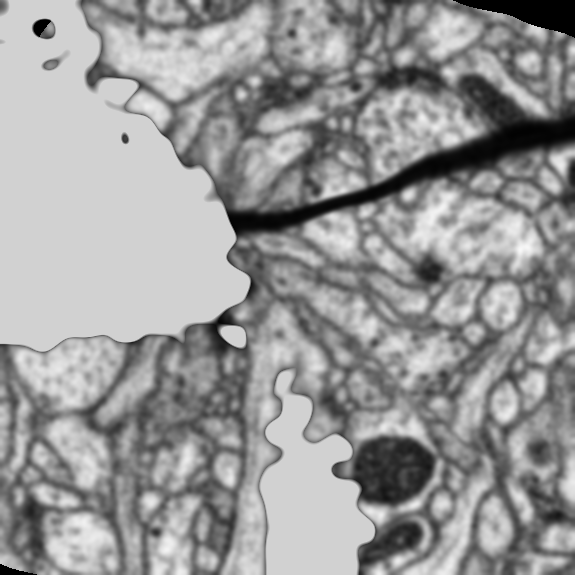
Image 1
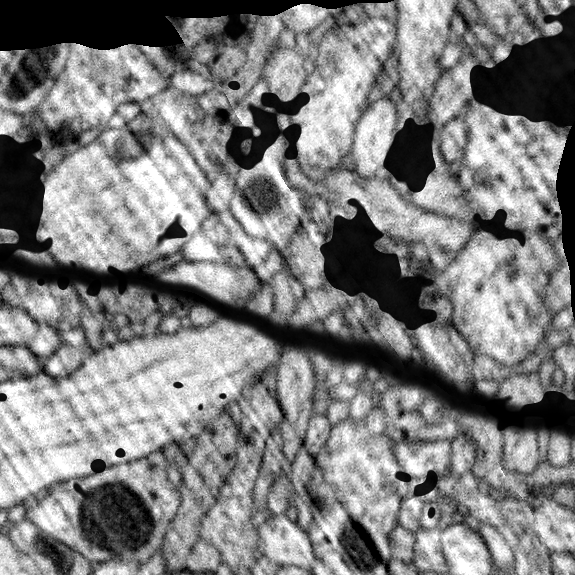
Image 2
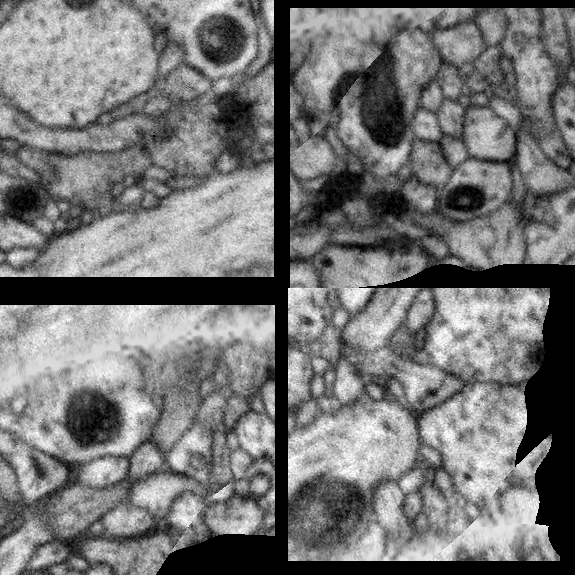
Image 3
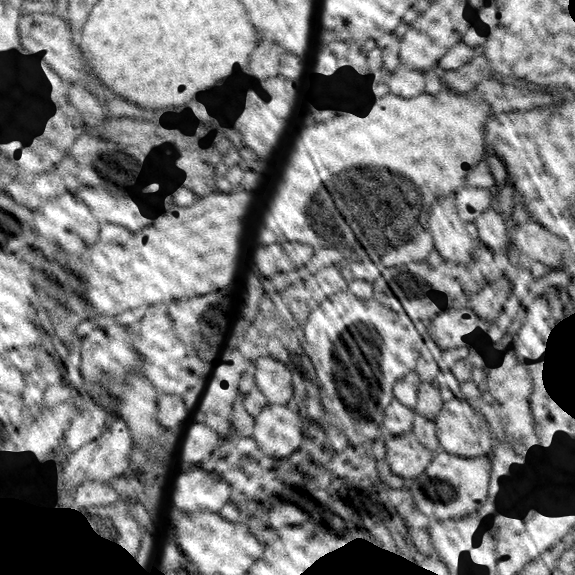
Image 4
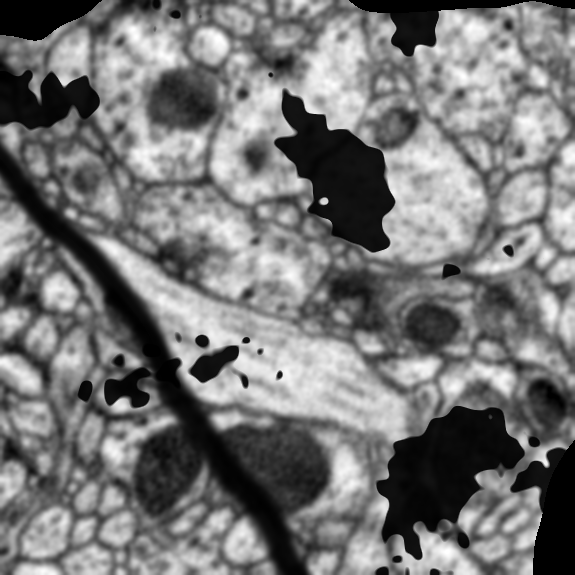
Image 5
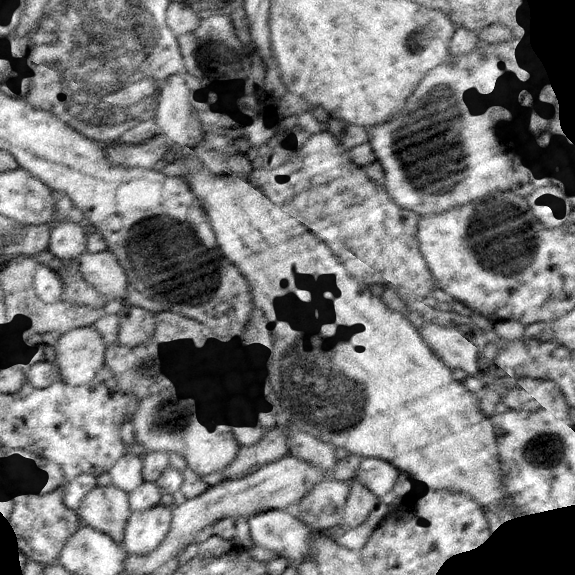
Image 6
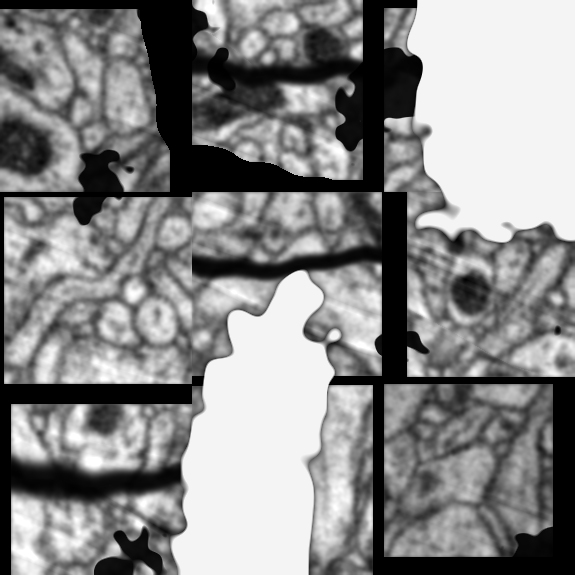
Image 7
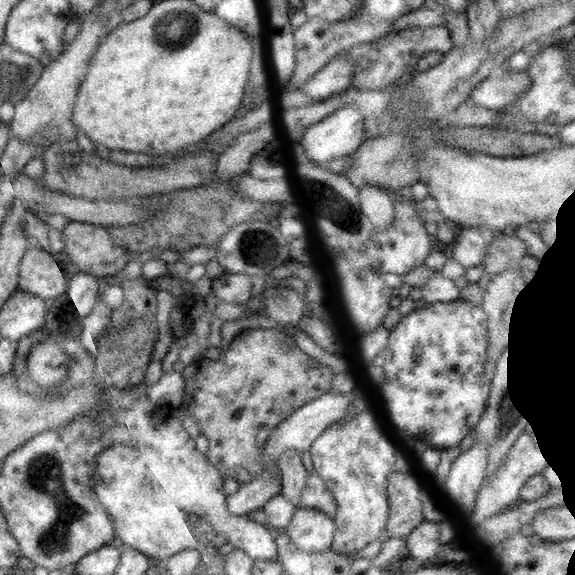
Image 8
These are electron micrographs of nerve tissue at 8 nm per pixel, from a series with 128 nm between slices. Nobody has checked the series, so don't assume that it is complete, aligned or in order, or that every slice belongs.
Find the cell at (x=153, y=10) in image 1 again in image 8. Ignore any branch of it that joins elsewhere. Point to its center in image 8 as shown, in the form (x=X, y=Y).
(x=497, y=93)

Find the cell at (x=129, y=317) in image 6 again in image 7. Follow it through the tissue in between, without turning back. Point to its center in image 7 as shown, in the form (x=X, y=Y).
(x=115, y=321)

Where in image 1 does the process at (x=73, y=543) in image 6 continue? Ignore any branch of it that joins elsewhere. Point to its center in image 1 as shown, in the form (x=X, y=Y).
(x=573, y=159)

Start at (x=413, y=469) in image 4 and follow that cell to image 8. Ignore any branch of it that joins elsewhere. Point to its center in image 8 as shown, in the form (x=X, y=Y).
(x=405, y=488)

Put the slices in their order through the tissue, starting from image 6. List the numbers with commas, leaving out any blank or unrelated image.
6, 5, 4, 3, 2, 1, 7, 8

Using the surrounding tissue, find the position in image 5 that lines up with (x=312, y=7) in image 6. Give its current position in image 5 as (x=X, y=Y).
(x=458, y=221)

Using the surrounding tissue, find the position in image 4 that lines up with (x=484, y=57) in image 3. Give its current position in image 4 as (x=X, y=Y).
(x=466, y=350)

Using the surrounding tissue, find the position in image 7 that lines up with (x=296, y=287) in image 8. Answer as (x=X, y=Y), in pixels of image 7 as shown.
(x=518, y=330)

